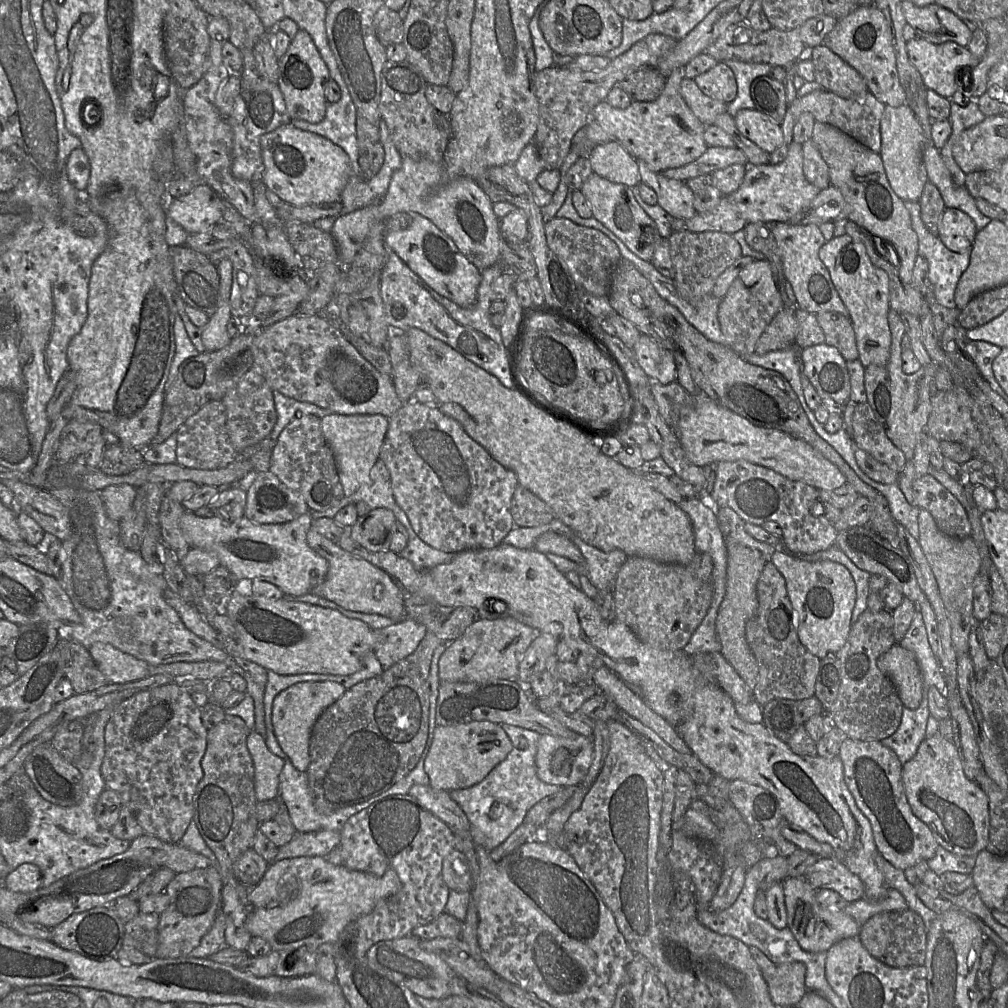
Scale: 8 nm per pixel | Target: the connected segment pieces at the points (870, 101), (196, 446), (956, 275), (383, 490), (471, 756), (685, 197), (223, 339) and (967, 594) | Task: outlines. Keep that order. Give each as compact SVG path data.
M828 90L813 91L803 97L797 97L787 108L781 128L783 130L783 142L770 154L769 164L782 162L788 153L789 146L793 142L793 129L798 118L803 112L810 112L817 122L830 124L845 134L849 135L873 152L881 152L881 119L885 111L885 104L877 100L872 93L868 93L864 99L845 99Z
M213 400L187 418L176 430L176 463L199 470L223 468L233 462L238 453L230 443L226 427L226 411L221 400Z
M919 201L905 204L911 216L913 230L918 236L919 255L928 262L928 277L935 300L946 308L956 308L955 290L969 266L971 249L962 253L949 250L924 225Z
M378 459L372 467L370 484L363 485L351 496L345 496L338 505L328 510L311 512L312 519L316 520L323 517L333 519L341 509L360 501L365 502L371 509L387 508L391 510L397 520L405 527L411 524L408 516L394 498L390 472L381 459Z
M490 721L436 726L424 769L432 788L445 791L464 789L481 782L512 748L510 738L501 725Z
M637 160L637 164L642 183L656 192L657 204L671 217L690 219L697 213L693 206L694 193L684 181L650 170L643 160Z
M221 258L216 268L219 274L219 301L216 311L210 316L207 324L201 328L205 351L221 349L231 340L226 325L232 317L230 313L232 264L228 258Z
M920 509L918 524L918 543L937 582L939 595L951 626L953 647L957 655L968 654L969 635L980 623L974 618L971 608L973 583L982 567L979 550L972 537L955 539L943 534L927 510Z

